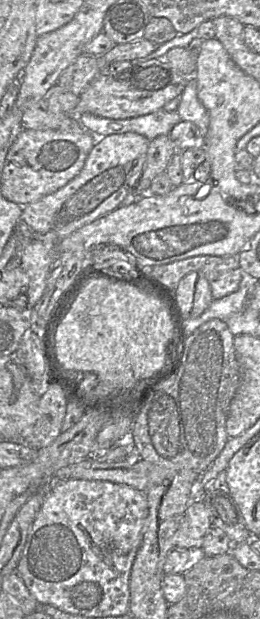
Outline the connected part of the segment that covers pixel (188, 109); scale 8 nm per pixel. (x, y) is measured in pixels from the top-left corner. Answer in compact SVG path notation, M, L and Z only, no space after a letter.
M195 73L187 79L183 92L180 95L180 104L177 112L182 121L190 121L198 126L205 137L210 118L207 109L198 99Z

